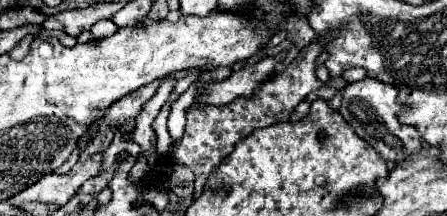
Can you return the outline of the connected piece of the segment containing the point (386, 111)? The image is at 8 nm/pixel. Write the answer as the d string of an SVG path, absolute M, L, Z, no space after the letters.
M372 78L352 82L342 90L342 104L340 114L348 122L348 126L364 138L370 146L376 146L376 152L390 164L396 166L400 160L404 160L408 154L420 150L424 146L420 132L414 126L406 126L398 120L398 112L402 110L402 104L396 100L396 88L384 82L376 82Z

